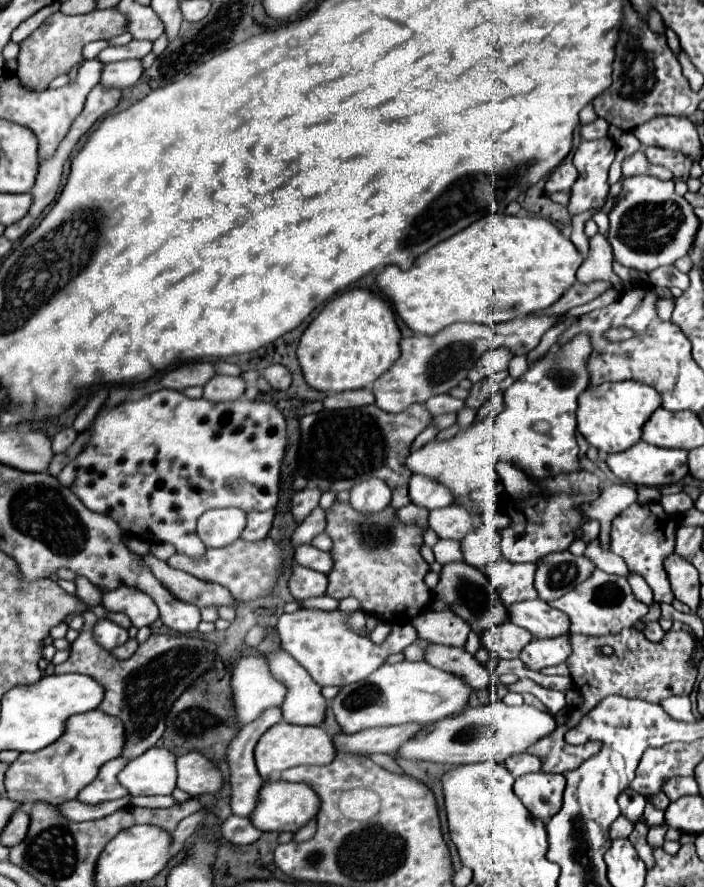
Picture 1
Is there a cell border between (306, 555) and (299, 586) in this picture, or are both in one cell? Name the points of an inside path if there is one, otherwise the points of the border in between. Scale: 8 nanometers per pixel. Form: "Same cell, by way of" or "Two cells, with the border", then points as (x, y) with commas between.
Two cells, with the border (292, 562), (298, 563), (300, 566), (306, 568), (314, 569), (316, 570), (316, 572), (323, 571), (327, 573)

